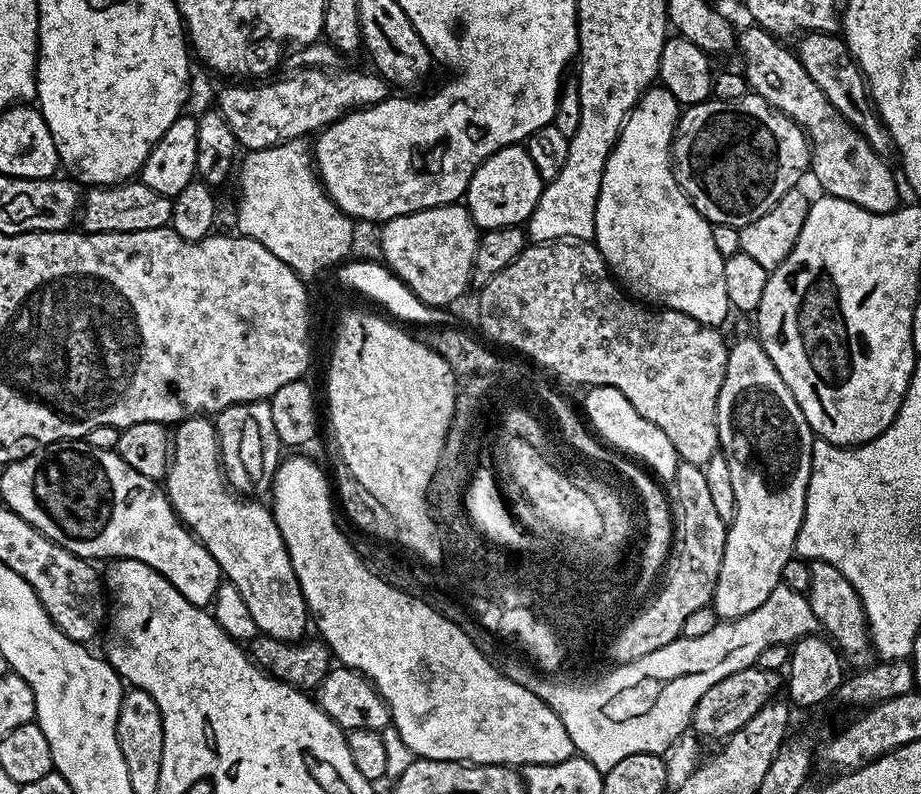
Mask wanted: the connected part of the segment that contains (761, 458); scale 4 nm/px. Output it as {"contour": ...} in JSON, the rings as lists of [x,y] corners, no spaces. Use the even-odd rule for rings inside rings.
{"contour":[[[755,338],[740,340],[729,347],[726,378],[718,392],[716,421],[719,451],[726,458],[726,466],[730,466],[730,482],[734,486],[736,503],[736,513],[728,524],[722,570],[711,603],[717,617],[726,621],[738,620],[758,610],[772,591],[781,587],[782,566],[793,559],[798,530],[804,521],[814,433],[806,422],[806,414],[802,414],[798,402],[794,402],[794,394],[790,394],[786,382],[782,382],[782,374],[774,370],[774,362],[770,362],[766,350]]]}

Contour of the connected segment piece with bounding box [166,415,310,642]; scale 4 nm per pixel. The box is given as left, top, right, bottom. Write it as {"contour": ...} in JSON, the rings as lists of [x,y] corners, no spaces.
{"contour":[[[199,415],[175,425],[170,440],[166,491],[181,524],[211,554],[223,579],[242,594],[257,633],[289,642],[303,641],[310,632],[308,603],[294,574],[276,517],[271,507],[263,508],[255,499],[241,498],[230,487],[220,462],[216,426],[211,419]]]}

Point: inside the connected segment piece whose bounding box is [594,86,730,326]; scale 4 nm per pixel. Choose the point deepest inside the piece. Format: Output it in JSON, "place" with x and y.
{"place":[657,245]}

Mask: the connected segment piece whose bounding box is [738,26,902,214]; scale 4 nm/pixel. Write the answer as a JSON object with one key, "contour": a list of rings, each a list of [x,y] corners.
{"contour":[[[751,27],[745,32],[741,31],[738,36],[739,51],[741,53],[744,51],[744,65],[742,65],[744,78],[748,82],[749,89],[755,95],[763,98],[773,108],[779,108],[780,113],[794,121],[808,137],[810,141],[810,176],[820,183],[819,191],[834,198],[842,198],[846,202],[854,202],[854,206],[862,206],[866,210],[878,214],[895,212],[902,204],[900,188],[896,185],[895,174],[884,161],[885,157],[876,152],[874,146],[870,146],[870,142],[866,142],[863,134],[850,122],[846,122],[846,118],[842,118],[842,114],[838,114],[838,110],[834,110],[830,98],[826,98],[826,94],[822,94],[822,90],[818,90],[814,78],[810,78],[810,74],[806,74],[806,66],[802,66],[802,62],[791,47],[783,48],[780,45],[783,43],[772,33],[767,32],[765,28]]]}

